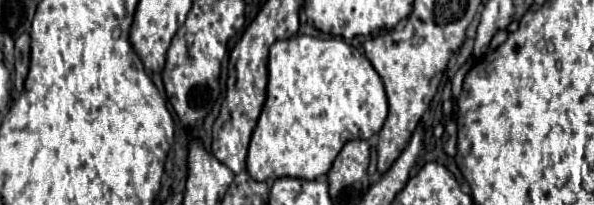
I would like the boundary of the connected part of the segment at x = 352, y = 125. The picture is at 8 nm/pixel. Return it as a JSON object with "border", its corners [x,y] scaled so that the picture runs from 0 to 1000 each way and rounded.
{"border":[[[498,171],[465,200],[451,278],[451,463],[428,629],[418,727],[418,844],[428,883],[465,883],[471,863],[502,863],[529,883],[549,854],[579,717],[593,678],[623,678],[640,639],[653,561],[646,415],[626,307],[576,190],[532,190]]]}

